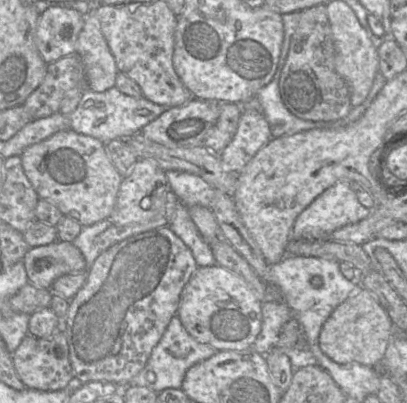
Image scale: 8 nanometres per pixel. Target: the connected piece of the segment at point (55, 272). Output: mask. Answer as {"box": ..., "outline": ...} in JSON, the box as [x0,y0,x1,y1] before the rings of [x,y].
{"box":[23,240,87,289],"outline":[[[62,240],[30,247],[23,262],[29,282],[45,289],[51,289],[54,281],[63,275],[87,271],[81,251],[72,242]]]}

